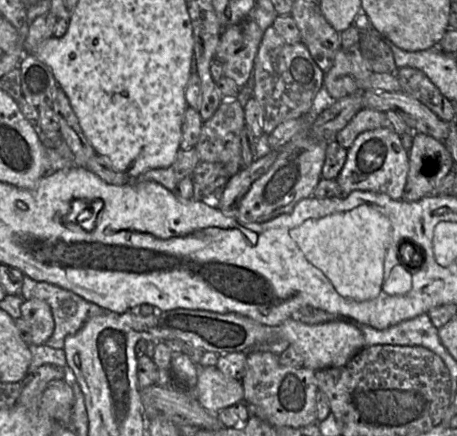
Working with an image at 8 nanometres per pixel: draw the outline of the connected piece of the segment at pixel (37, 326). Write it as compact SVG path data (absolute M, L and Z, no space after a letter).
M40 299L23 300L20 311L31 329L32 344L45 345L55 326L50 306Z

